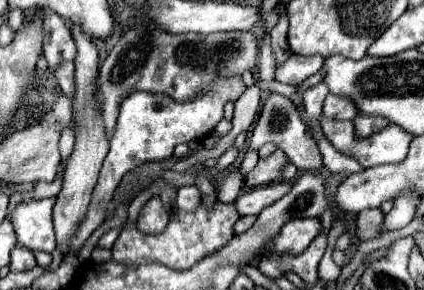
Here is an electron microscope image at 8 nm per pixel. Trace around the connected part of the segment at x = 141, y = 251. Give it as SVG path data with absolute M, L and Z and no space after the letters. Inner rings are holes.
M201 202L195 212L179 212L177 210L175 214L171 214L169 224L161 234L151 236L151 234L137 230L135 224L127 224L127 226L123 226L119 238L115 240L115 244L111 248L113 260L123 262L123 264L133 264L133 266L155 260L155 262L167 264L173 270L187 270L201 258L205 258L207 254L225 246L233 236L233 232L227 232L227 226L233 226L235 222L237 222L237 208L233 204L215 202L213 208L207 210L207 206Z

